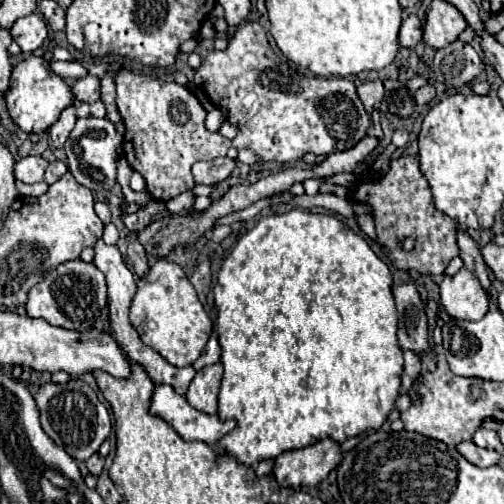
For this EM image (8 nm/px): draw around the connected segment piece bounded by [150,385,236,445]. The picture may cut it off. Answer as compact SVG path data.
M156 385L152 395L150 413L162 417L184 441L204 441L216 445L220 437L228 435L236 421L220 421L216 415L206 415L194 409L182 395L174 393L168 385Z

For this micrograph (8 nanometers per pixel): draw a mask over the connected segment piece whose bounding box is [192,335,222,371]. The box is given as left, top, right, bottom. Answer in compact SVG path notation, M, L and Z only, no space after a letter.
M212 335L210 341L206 343L204 353L194 361L192 367L194 367L196 371L200 371L200 369L204 369L206 365L214 365L214 363L218 363L218 361L220 361L220 353L222 353L222 349L220 349L220 343L218 343L218 337Z

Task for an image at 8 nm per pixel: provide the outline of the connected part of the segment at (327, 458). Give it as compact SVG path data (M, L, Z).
M320 439L304 449L286 451L274 459L274 477L282 487L314 487L342 461L340 443Z

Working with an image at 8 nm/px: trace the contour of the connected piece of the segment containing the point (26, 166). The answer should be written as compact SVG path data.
M24 157L16 163L14 177L16 177L16 181L28 183L28 185L38 183L38 181L42 181L46 167L48 167L48 163L42 157Z

